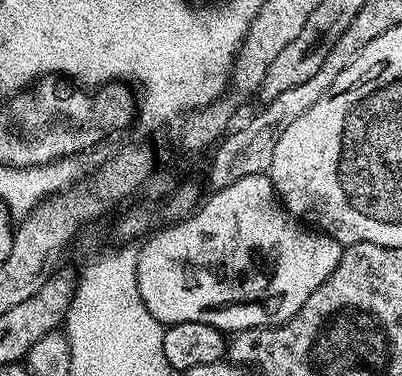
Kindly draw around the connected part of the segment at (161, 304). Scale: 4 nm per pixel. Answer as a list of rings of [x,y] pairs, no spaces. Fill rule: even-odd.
[[[266,174],[247,175],[246,178],[239,179],[230,186],[210,192],[200,202],[196,211],[176,223],[169,223],[166,229],[159,230],[142,249],[136,250],[137,286],[139,295],[143,295],[143,303],[147,307],[147,311],[151,311],[151,315],[155,319],[159,319],[166,327],[179,323],[207,323],[226,335],[241,333],[244,329],[267,329],[282,325],[283,322],[291,320],[297,314],[299,307],[303,307],[303,303],[307,303],[309,296],[329,278],[331,271],[335,271],[341,258],[342,248],[341,242],[336,241],[334,237],[310,231],[302,222],[294,219],[289,210],[278,200],[277,192],[273,190],[273,182]]]

